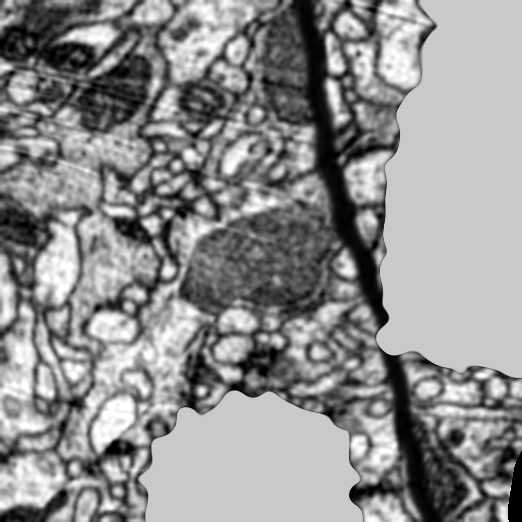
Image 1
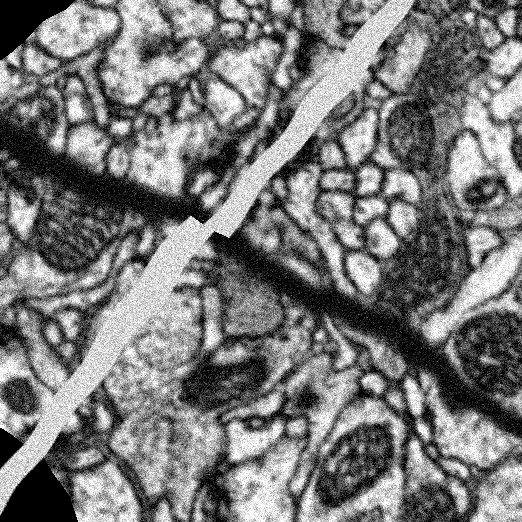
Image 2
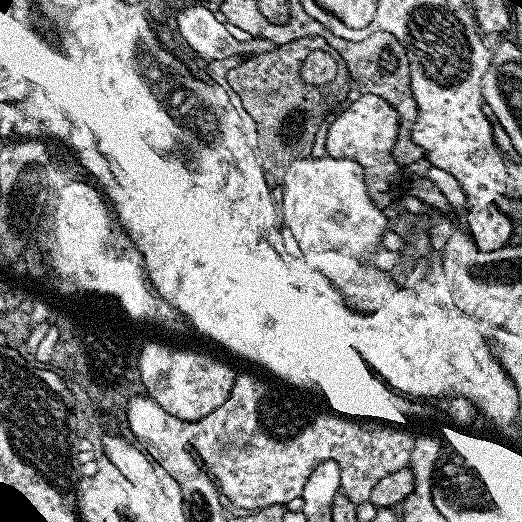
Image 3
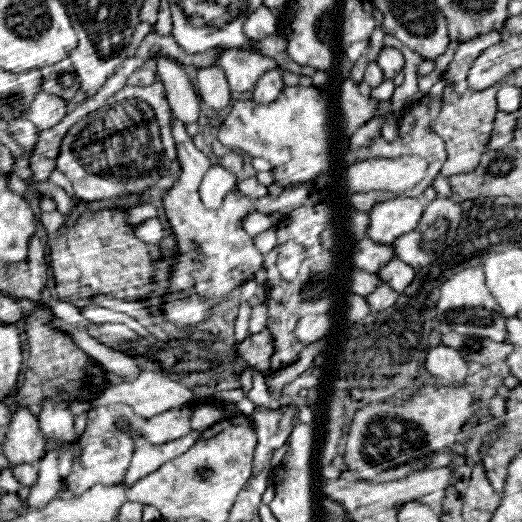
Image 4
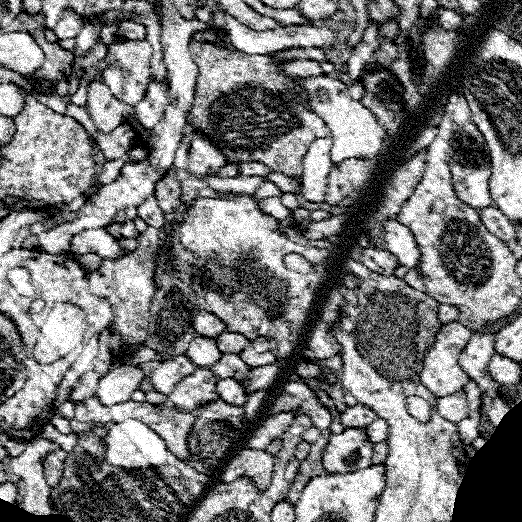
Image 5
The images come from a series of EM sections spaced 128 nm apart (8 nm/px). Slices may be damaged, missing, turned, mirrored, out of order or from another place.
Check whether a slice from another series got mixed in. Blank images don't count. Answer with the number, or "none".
3

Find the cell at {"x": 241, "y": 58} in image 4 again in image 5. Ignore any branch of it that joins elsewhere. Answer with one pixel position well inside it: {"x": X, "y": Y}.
{"x": 463, "y": 265}

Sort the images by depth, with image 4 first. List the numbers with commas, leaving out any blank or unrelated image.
4, 2, 5, 1

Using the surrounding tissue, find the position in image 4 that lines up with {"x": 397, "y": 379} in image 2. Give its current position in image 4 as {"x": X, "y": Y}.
{"x": 278, "y": 433}

